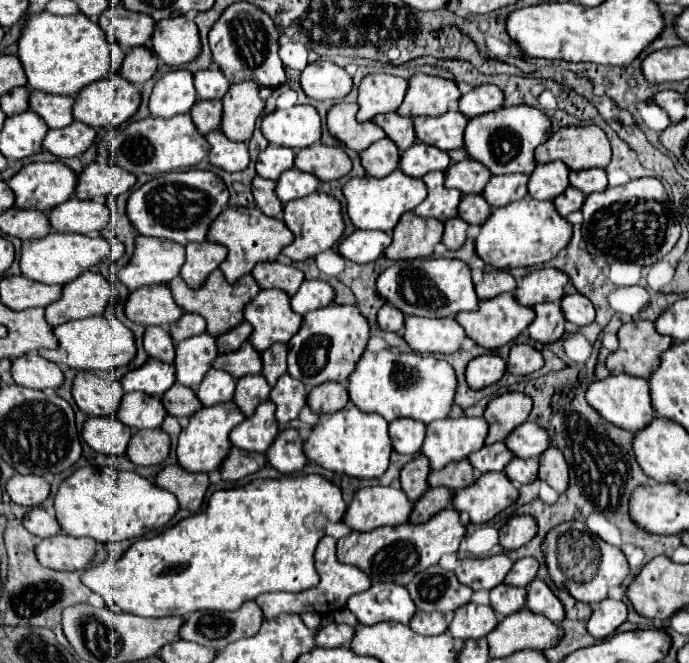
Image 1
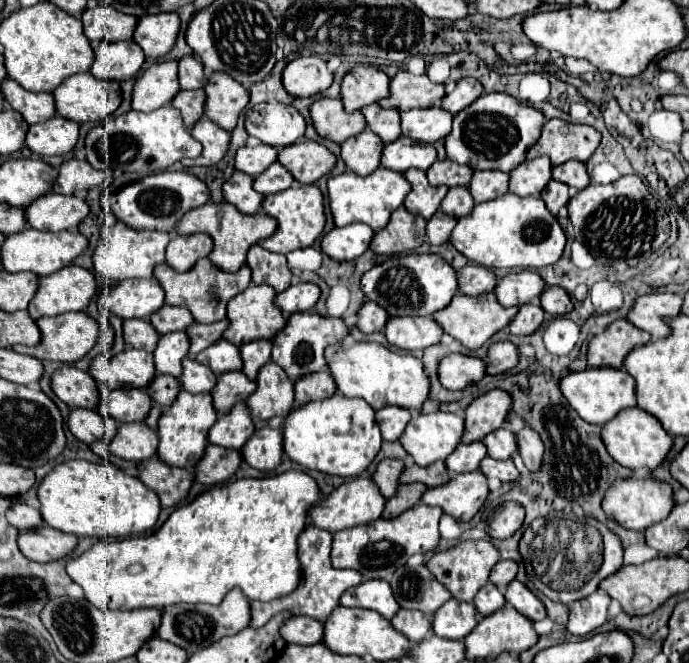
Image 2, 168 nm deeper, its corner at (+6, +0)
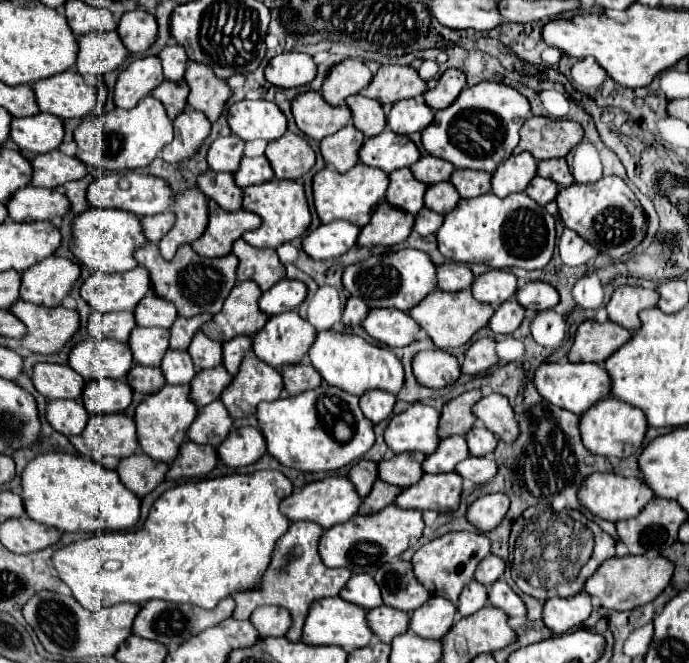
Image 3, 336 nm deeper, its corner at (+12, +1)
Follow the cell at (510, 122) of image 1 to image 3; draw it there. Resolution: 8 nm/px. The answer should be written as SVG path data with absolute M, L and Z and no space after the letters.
M480 82L464 88L460 96L444 110L434 112L430 126L422 130L422 146L454 168L494 172L518 144L518 132L530 114L528 100L514 88L498 82Z

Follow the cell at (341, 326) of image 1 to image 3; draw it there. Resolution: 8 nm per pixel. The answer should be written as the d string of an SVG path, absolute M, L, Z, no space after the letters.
M290 310L268 318L268 324L252 336L252 350L272 368L298 364L308 352L314 336L316 328L302 320L298 312Z

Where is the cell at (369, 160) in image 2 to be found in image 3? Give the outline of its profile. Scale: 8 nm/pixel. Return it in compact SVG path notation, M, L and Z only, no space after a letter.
M348 124L336 134L320 140L320 154L326 164L336 168L338 172L346 172L348 168L358 164L356 152L360 150L362 142L364 142L364 134L358 132L352 124Z

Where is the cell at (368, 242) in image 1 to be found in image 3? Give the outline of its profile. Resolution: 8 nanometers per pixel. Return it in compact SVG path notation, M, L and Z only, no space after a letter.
M334 220L332 224L320 224L314 232L302 238L302 250L314 260L338 258L348 252L358 238L360 228L346 220Z

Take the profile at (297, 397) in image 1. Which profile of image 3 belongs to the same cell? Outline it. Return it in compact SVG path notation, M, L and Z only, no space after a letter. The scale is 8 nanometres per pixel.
M248 352L238 374L222 390L220 400L232 418L248 418L254 414L256 404L264 400L278 400L282 388L280 372Z

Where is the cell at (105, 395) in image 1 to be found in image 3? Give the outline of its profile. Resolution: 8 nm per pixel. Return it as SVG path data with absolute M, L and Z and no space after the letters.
M38 362L34 364L32 384L48 400L66 400L66 398L80 400L84 382L68 366Z

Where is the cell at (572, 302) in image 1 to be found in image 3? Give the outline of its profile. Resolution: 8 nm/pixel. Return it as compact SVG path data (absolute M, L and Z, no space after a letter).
M528 282L520 286L514 294L518 304L526 310L548 310L558 304L558 292L546 282Z

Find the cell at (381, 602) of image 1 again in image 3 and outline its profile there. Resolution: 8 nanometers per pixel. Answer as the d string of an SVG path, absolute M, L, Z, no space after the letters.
M354 574L348 584L342 588L340 598L344 598L346 602L358 604L364 610L368 608L376 608L382 604L380 600L380 588L374 582L374 578L370 574Z

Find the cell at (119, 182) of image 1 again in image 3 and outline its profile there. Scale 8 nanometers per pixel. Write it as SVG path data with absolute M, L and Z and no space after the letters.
M58 148L46 154L38 154L32 158L32 186L40 188L56 188L70 180L80 180L86 176L84 164L74 158L62 154Z

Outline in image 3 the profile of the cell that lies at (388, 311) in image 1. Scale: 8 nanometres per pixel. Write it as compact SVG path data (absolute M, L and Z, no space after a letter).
M350 296L346 300L346 306L344 306L344 312L342 312L342 324L344 326L360 326L364 316L370 312L370 308L360 300L360 298L354 298Z

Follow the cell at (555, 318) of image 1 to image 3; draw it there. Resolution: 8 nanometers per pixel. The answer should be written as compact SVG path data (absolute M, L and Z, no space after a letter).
M512 298L502 302L488 322L488 328L496 334L512 334L524 318L524 308Z

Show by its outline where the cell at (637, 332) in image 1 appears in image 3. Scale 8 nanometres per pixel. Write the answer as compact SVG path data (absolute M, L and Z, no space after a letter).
M586 320L578 326L574 344L568 352L570 362L604 362L624 342L630 340L630 332L614 322L592 322Z

